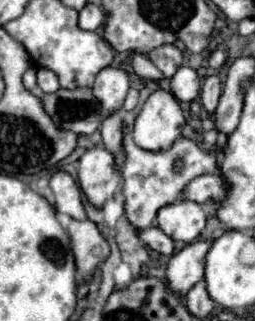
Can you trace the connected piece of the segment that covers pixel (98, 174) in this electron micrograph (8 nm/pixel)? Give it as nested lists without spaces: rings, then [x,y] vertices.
[[[93,146],[79,158],[77,174],[81,190],[85,192],[89,202],[99,208],[117,192],[117,186],[121,182],[115,156],[103,146]]]

